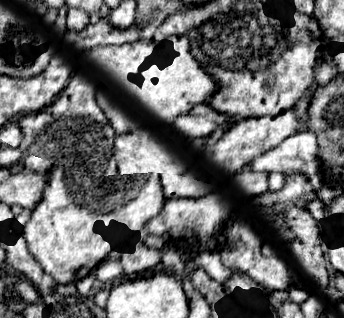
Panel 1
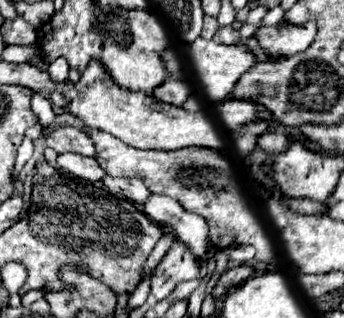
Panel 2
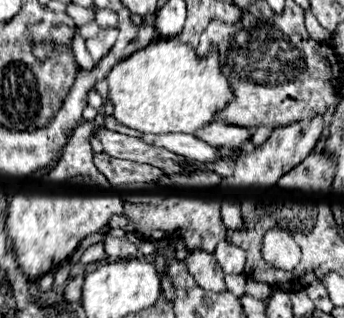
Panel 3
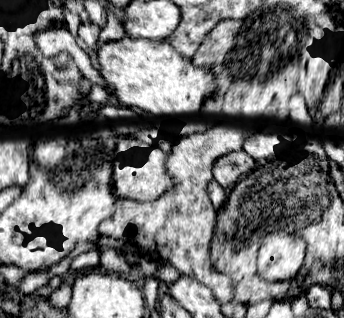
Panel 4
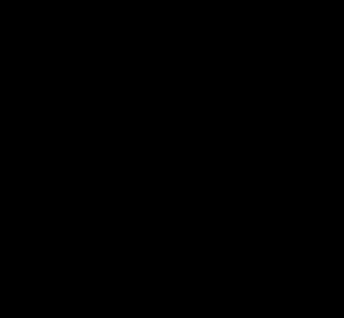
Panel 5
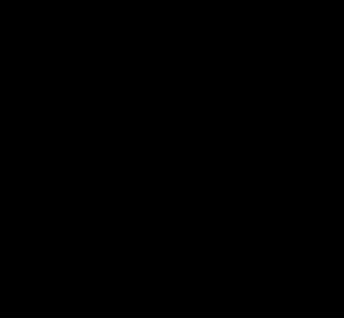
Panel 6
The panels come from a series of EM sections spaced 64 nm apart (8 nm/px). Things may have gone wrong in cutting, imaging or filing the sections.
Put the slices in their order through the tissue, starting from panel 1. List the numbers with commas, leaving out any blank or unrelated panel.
1, 3, 4, 2

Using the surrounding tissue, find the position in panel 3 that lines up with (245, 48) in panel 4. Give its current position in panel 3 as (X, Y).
(237, 57)

